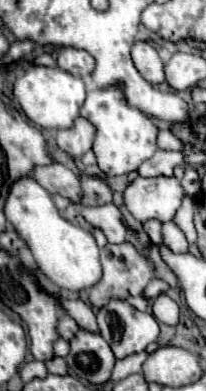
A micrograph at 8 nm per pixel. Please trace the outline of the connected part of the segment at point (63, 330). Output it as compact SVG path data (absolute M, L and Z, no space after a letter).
M61 315L59 317L59 323L57 323L57 331L59 331L59 335L63 337L63 339L71 339L73 335L75 335L75 331L79 329L79 325L69 317L69 315Z

